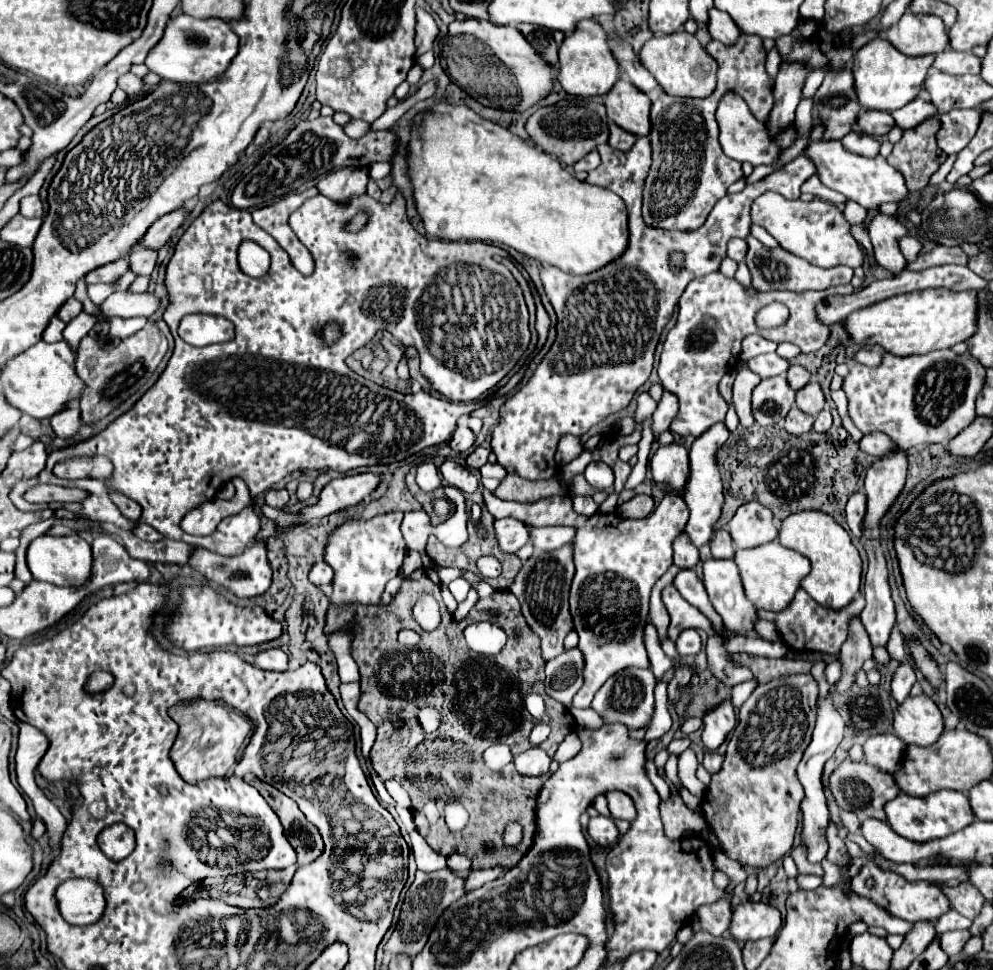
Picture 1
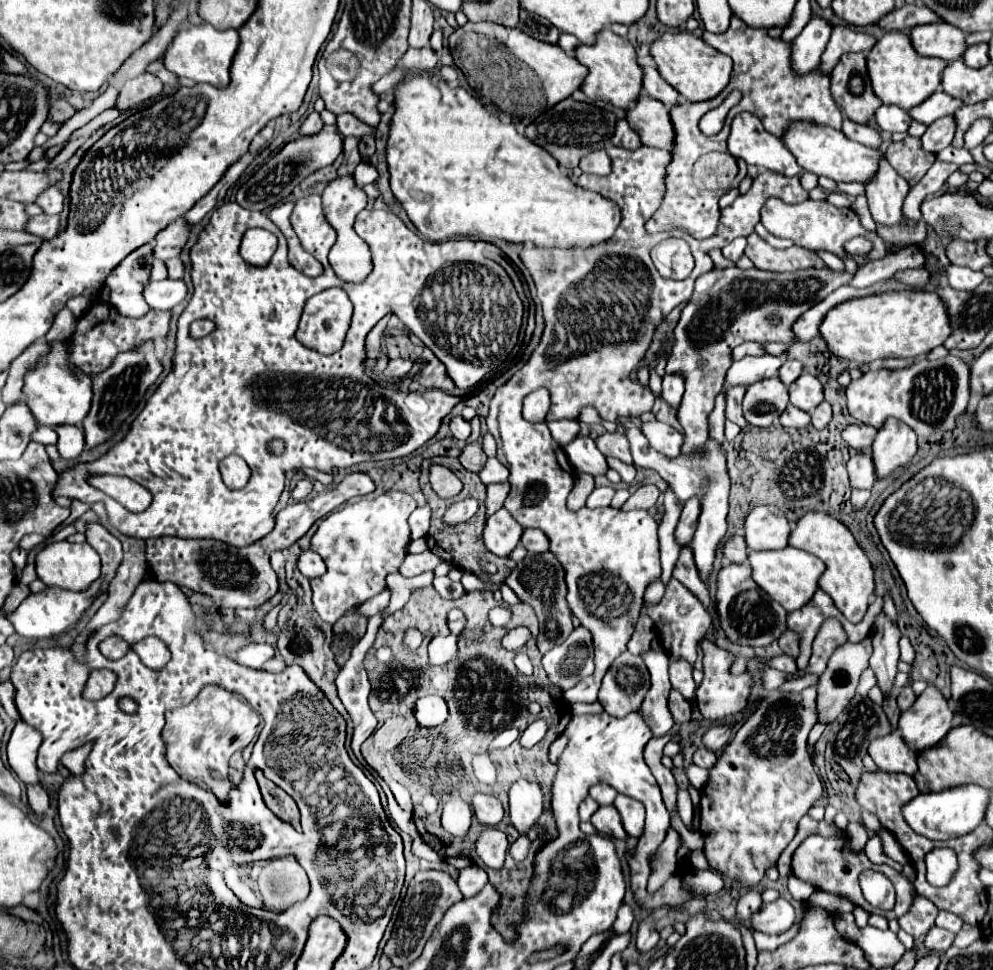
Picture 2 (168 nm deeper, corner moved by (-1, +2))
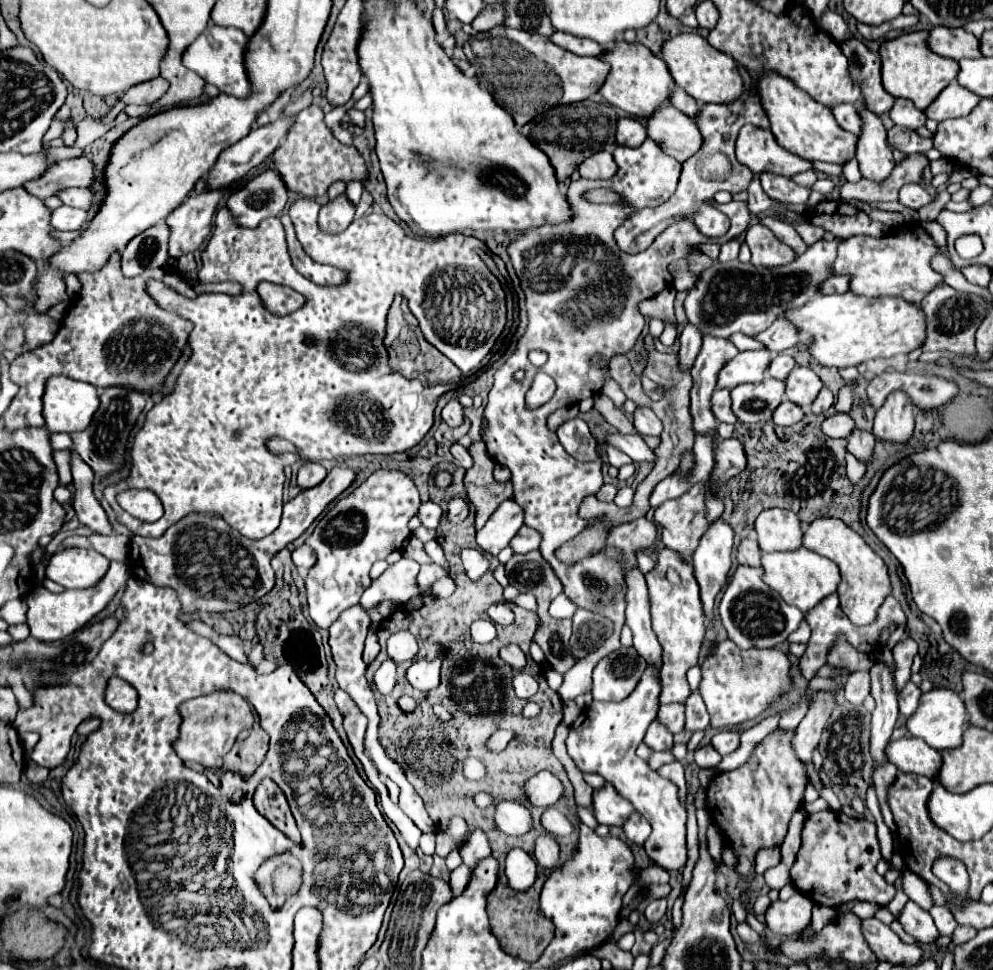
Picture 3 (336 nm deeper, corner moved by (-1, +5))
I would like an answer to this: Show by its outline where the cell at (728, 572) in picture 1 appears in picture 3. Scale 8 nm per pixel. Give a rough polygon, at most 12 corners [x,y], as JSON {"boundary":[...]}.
{"boundary":[[740,565],[720,601],[742,649],[782,645],[804,619]]}

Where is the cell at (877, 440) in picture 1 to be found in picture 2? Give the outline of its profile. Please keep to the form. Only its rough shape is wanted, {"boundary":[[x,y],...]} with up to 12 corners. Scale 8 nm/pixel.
{"boundary":[[852,424],[842,436],[856,450],[870,450],[876,430]]}

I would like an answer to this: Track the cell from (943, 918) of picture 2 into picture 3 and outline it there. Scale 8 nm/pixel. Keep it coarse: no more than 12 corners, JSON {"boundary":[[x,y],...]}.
{"boundary":[[932,907],[940,935],[952,935],[956,921],[946,907]]}

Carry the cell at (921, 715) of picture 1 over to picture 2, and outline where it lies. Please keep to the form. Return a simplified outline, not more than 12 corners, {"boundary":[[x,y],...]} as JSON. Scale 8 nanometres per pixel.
{"boundary":[[928,686],[902,712],[898,730],[920,752],[952,730],[952,710]]}

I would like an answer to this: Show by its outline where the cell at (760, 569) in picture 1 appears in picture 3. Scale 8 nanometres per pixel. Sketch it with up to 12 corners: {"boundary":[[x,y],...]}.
{"boundary":[[800,547],[764,553],[764,581],[808,613],[840,583],[830,559]]}

